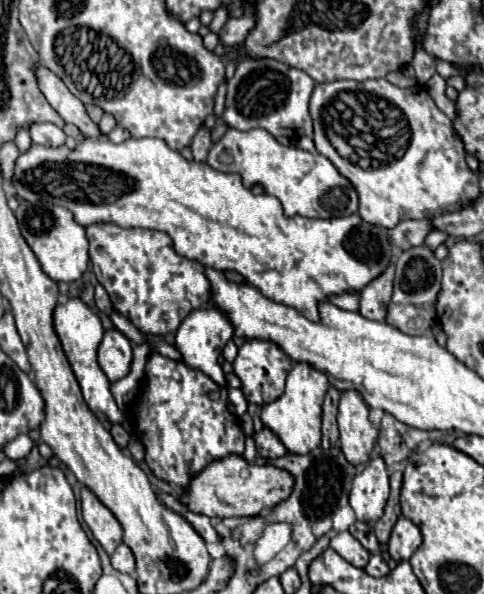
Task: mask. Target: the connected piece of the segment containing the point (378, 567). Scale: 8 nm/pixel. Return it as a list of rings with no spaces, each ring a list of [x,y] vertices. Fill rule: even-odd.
[[[372,555],[364,571],[366,571],[370,577],[384,577],[384,575],[388,575],[388,573],[390,573],[390,569],[388,569],[386,561],[384,561],[380,555]]]

